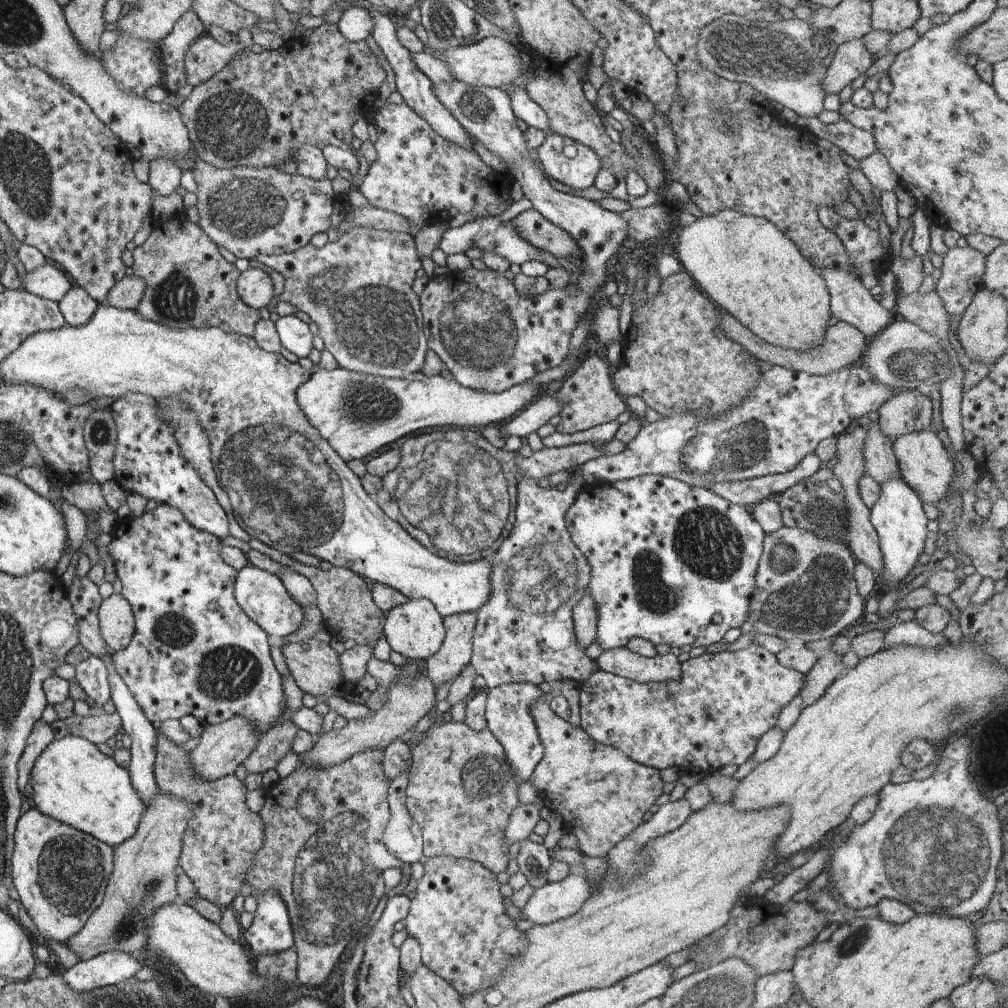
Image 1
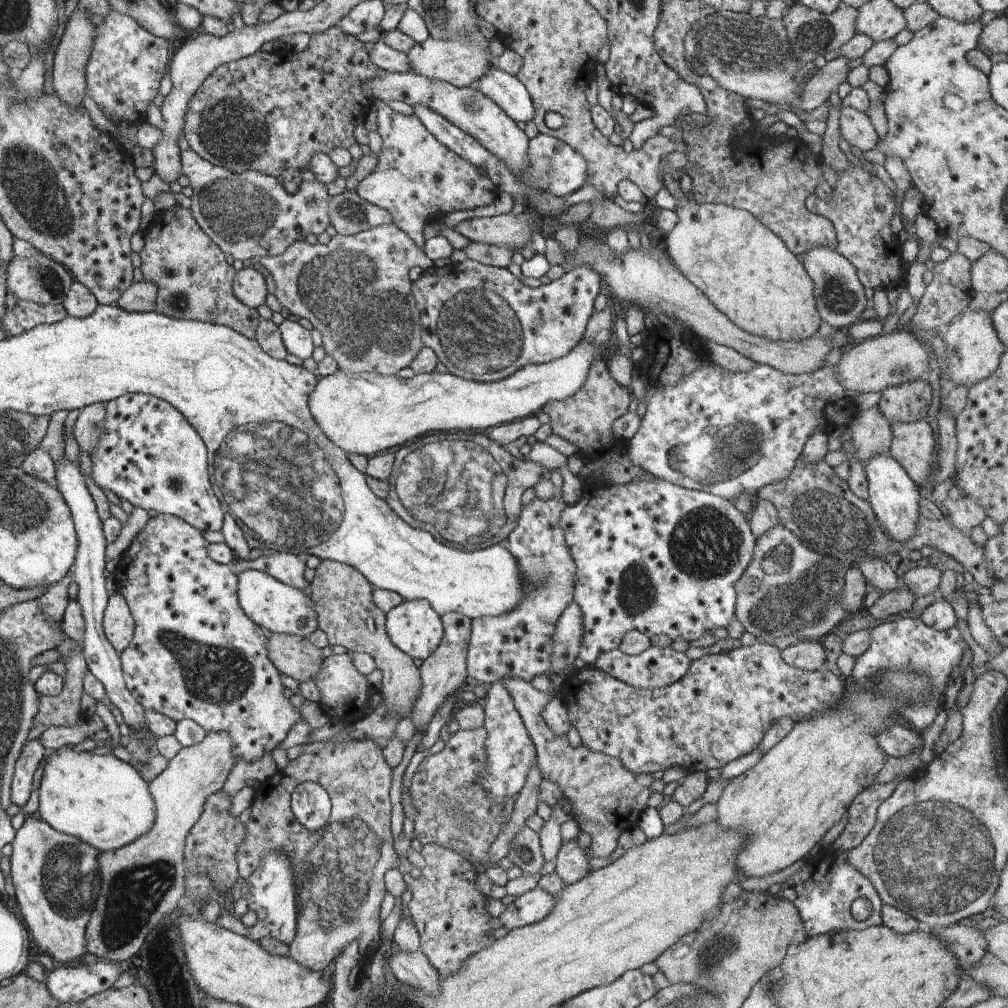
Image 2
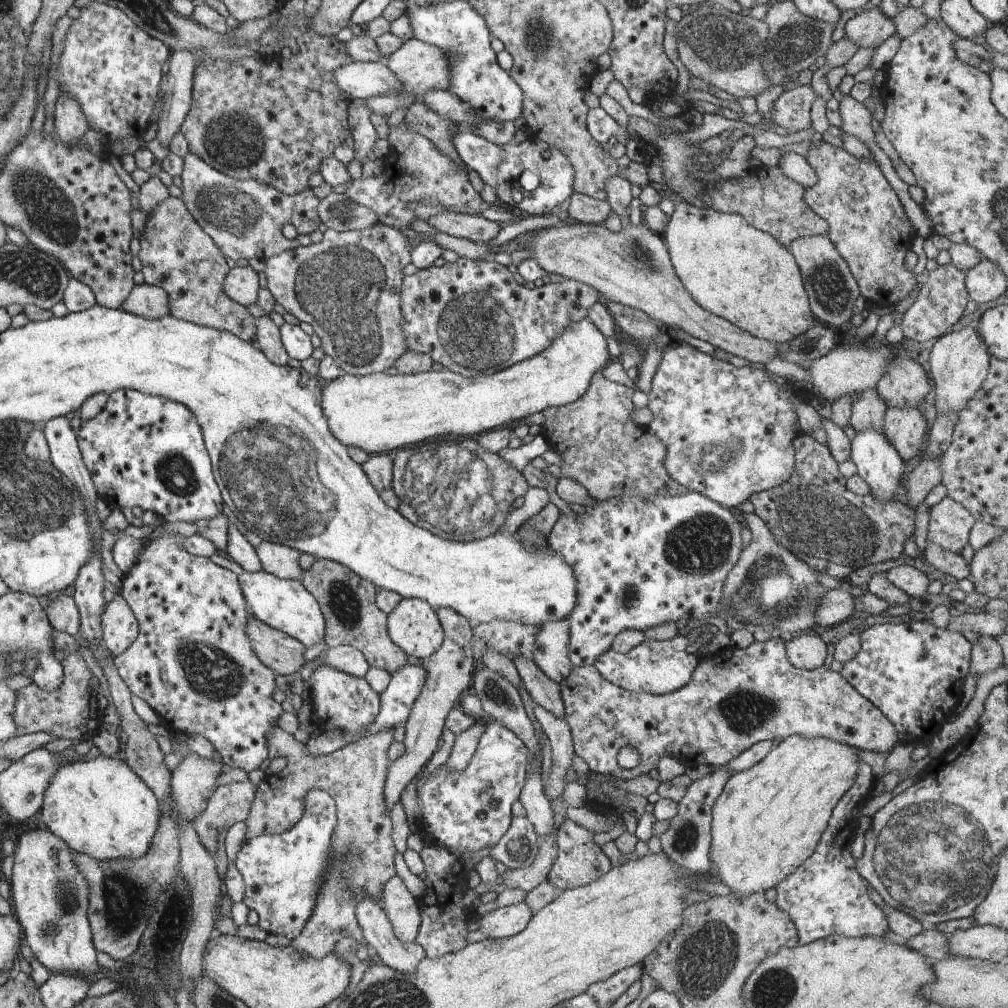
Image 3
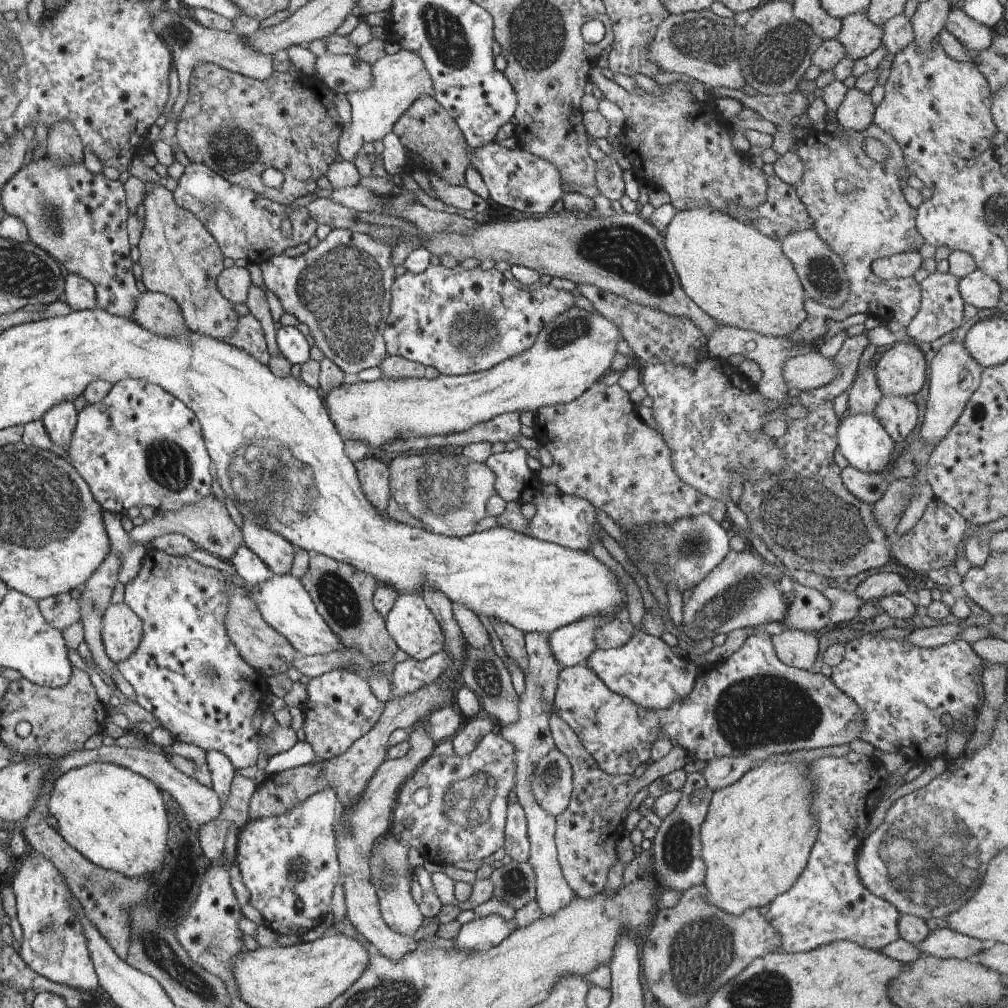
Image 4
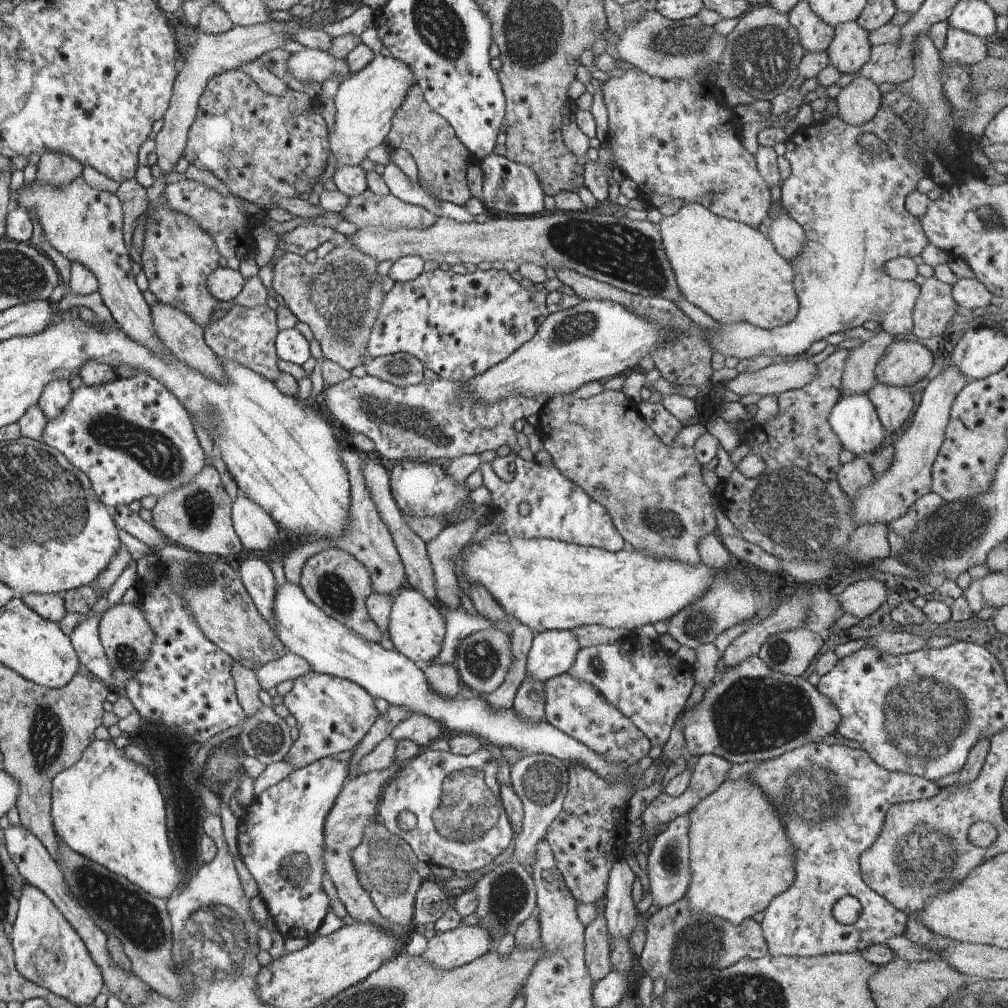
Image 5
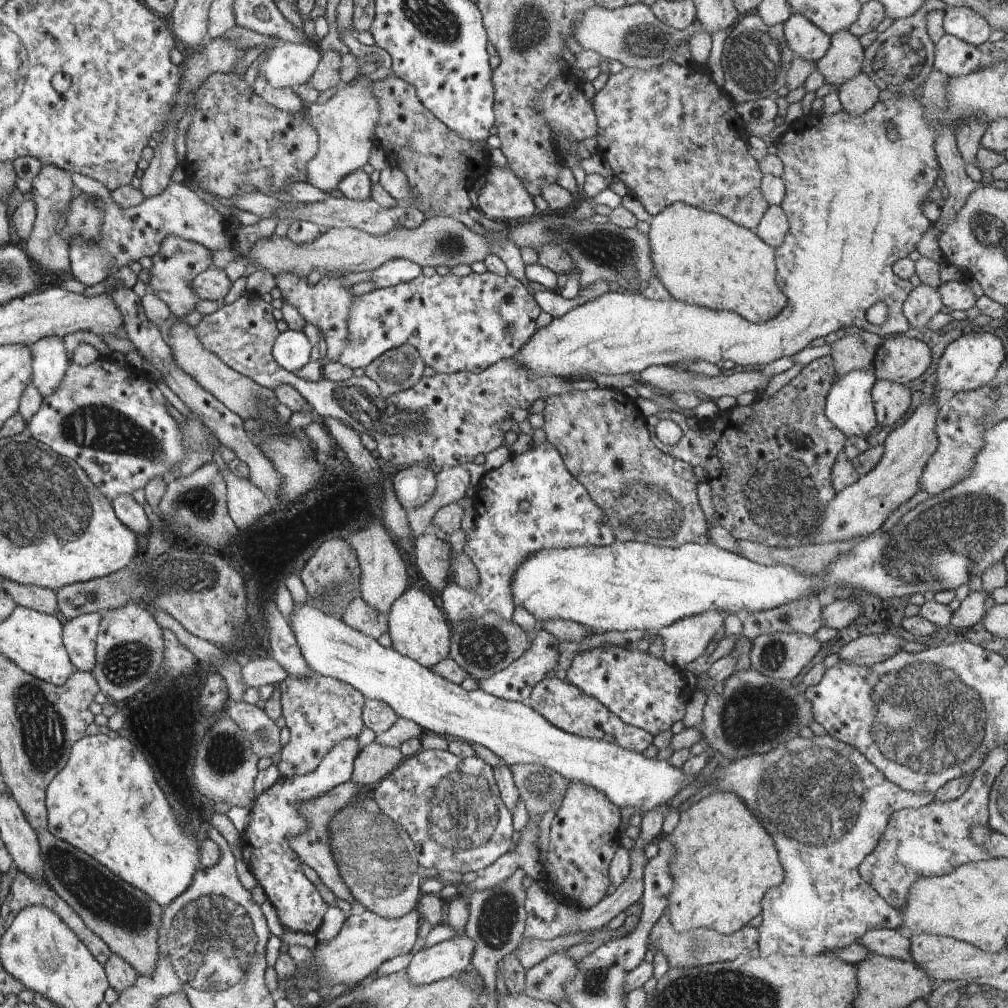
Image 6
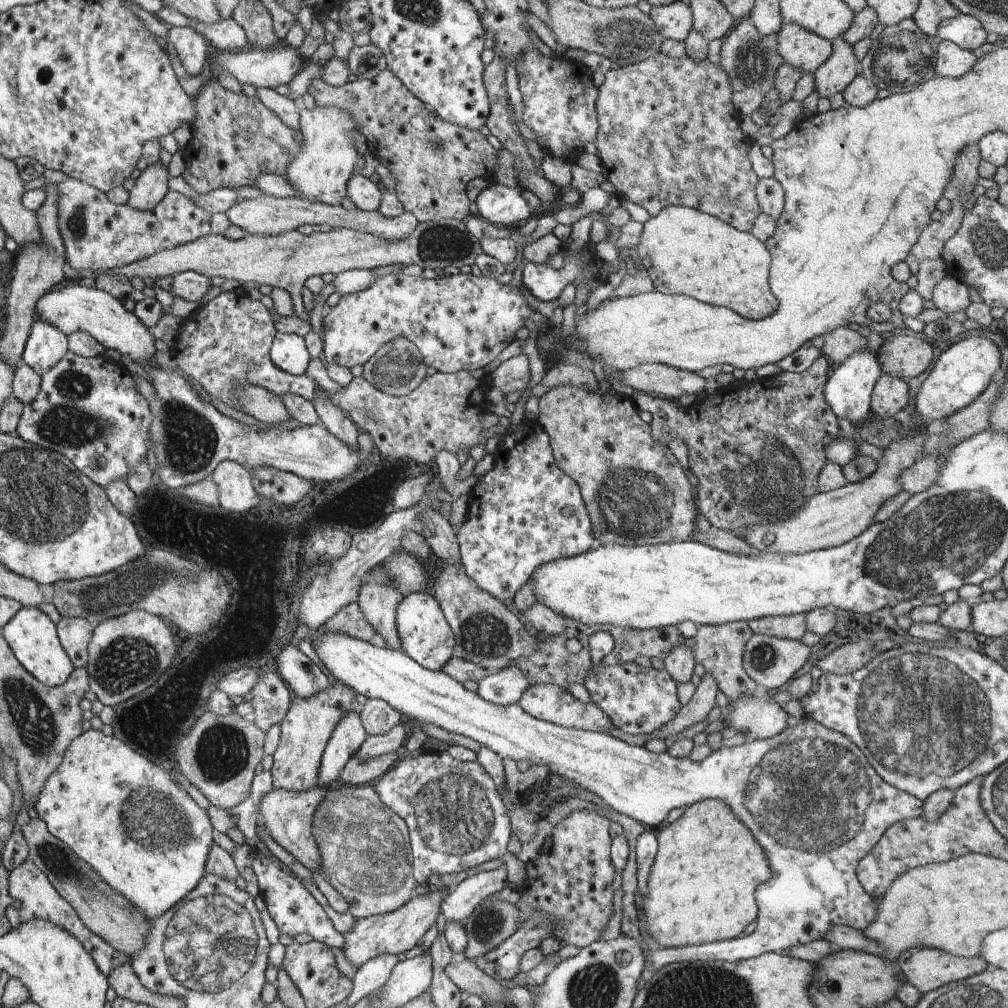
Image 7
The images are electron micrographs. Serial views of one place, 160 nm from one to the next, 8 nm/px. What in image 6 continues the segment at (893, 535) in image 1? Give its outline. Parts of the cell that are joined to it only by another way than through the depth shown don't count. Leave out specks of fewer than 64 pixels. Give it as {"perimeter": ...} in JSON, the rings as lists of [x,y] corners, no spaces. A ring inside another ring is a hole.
{"perimeter":[[[874,368],[862,369],[860,371],[849,372],[831,386],[825,403],[825,413],[828,420],[843,432],[847,438],[850,436],[860,436],[867,439],[867,436],[876,428],[879,423],[875,415],[875,408],[872,398],[872,387],[877,381]]]}

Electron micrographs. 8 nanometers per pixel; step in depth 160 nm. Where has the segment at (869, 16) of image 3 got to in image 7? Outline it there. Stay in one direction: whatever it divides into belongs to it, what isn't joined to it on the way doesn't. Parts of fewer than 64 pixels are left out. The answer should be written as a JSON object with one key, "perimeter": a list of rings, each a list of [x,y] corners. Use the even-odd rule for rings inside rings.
{"perimeter":[[[837,36],[831,41],[831,55],[816,69],[815,90],[820,97],[829,98],[843,90],[860,74],[859,58],[854,54],[853,45]]]}

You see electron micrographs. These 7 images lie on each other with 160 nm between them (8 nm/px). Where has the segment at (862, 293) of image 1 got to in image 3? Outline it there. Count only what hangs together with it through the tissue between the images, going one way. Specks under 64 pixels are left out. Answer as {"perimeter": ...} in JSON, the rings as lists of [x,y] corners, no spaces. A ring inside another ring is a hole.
{"perimeter":[[[818,235],[797,238],[788,249],[801,270],[813,315],[823,324],[845,328],[851,320],[854,302],[861,294],[846,259],[828,237]]]}

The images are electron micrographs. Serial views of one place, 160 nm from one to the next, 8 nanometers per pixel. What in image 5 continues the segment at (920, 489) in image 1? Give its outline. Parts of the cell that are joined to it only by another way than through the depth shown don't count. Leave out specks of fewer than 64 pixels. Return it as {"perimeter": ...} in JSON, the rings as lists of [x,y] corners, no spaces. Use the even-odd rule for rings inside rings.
{"perimeter":[[[879,382],[867,396],[874,403],[883,427],[890,434],[898,432],[914,412],[914,402],[908,388]]]}

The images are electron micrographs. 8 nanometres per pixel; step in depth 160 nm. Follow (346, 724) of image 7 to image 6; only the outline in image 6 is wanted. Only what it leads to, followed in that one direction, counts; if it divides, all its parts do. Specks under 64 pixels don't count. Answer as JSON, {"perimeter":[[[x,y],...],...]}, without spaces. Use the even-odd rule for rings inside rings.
{"perimeter":[[[346,739],[324,756],[315,771],[290,778],[280,776],[276,784],[254,800],[250,822],[241,838],[241,847],[245,850],[243,861],[263,888],[284,930],[314,935],[329,907],[314,883],[306,878],[301,867],[304,862],[291,847],[295,836],[302,835],[309,825],[299,806],[348,782],[354,774],[358,754],[358,741]]]}

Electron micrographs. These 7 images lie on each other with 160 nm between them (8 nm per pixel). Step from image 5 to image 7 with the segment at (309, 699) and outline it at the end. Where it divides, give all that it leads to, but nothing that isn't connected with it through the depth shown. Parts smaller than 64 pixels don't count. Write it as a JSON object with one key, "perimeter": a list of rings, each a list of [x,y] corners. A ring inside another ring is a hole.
{"perimeter":[[[330,683],[327,689],[313,694],[313,697],[297,696],[291,704],[291,710],[280,724],[281,737],[273,755],[273,767],[270,771],[273,774],[275,788],[306,792],[318,787],[323,754],[335,728],[350,711],[358,708],[355,691],[342,683]]]}

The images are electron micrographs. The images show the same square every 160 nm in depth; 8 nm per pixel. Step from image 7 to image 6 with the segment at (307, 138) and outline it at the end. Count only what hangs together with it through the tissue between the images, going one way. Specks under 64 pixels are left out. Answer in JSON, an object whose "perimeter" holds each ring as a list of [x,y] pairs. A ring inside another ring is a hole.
{"perimeter":[[[368,77],[354,79],[347,85],[340,85],[333,91],[332,97],[324,104],[306,103],[302,101],[302,110],[311,121],[311,125],[319,132],[319,152],[308,164],[308,180],[317,189],[328,193],[338,188],[340,182],[354,170],[362,169],[368,162],[370,149],[377,136],[376,126],[381,118],[381,106],[372,90],[374,81]]]}

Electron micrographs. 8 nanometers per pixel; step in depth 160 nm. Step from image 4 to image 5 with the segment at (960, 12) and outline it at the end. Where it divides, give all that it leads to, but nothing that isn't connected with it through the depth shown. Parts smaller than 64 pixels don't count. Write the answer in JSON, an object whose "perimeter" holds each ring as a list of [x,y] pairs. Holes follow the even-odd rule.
{"perimeter":[[[949,25],[946,44],[939,53],[944,63],[972,66],[987,57],[987,50],[981,36]]]}

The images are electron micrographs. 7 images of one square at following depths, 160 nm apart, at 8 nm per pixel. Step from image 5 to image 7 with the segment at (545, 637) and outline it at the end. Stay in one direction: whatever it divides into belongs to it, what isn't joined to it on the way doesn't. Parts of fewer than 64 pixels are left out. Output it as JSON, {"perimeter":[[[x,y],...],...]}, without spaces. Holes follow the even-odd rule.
{"perimeter":[[[513,663],[500,670],[488,671],[477,683],[477,693],[500,706],[518,703],[530,686],[529,678]]]}

